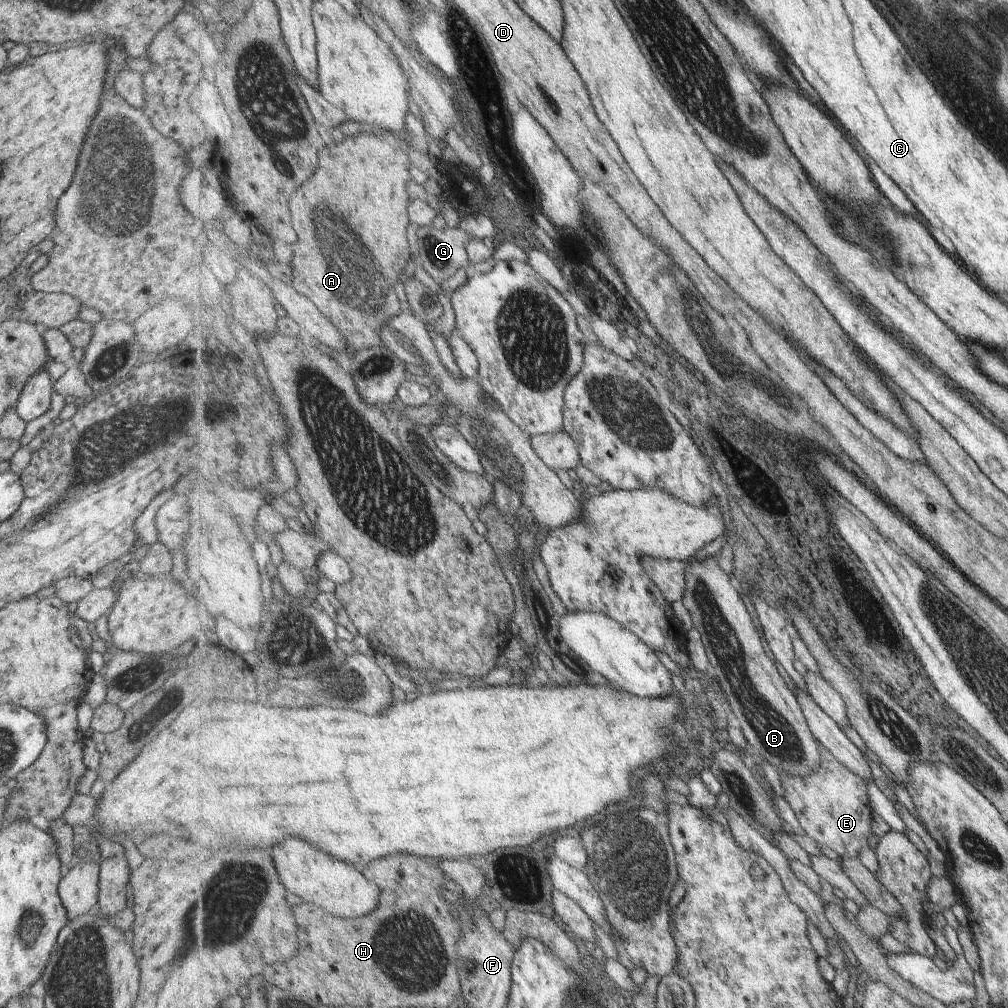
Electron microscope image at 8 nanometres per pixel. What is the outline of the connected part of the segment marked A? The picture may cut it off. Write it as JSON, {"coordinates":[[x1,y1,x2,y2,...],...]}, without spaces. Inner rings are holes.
{"coordinates":[[382,130,380,134,368,134,367,132,359,132,356,135,350,137,344,137,342,142,334,143,332,147,322,148,320,152,320,169,311,179,306,180,304,184,299,185,298,190,290,196,290,210,292,210,292,228,294,228,298,238,291,244,293,250,293,257,290,261,290,266,293,274,292,286,299,292,302,292,304,296,312,298,320,309,330,320,336,322,336,326,342,330,342,334,348,338,352,350,352,359,345,355,334,354,334,350,326,348,317,344,325,353,336,358,339,362,348,366,349,362,354,360,357,355,365,349,374,348,374,346,387,346,382,338,382,330,380,328,384,326,386,322,391,321,396,314,400,314,405,309,404,298,400,298,400,282,404,283,405,271,408,270,408,262,412,262,414,255,412,254,412,198,410,198,410,190,408,190,408,183,412,182,412,162,410,162,410,156,404,152,406,150,406,144,402,140,398,140,396,136,384,136,388,134,388,130]]}

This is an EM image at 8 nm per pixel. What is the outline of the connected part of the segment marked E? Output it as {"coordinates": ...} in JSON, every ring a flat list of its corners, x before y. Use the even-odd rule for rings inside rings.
{"coordinates":[[822,742,820,746,824,750,824,762,820,764,820,770,812,772,810,776,778,771,785,789,784,798,794,808,799,823,809,836,843,858,860,858,860,851,868,846,872,834,872,809,867,784,856,772,840,762]]}

